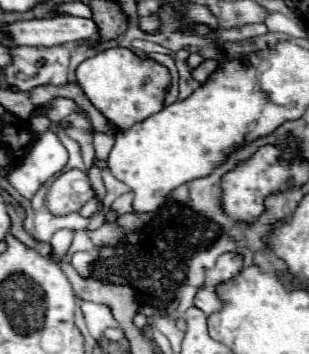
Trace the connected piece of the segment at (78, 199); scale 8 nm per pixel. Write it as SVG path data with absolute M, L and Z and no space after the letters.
M69 169L61 173L47 191L45 207L53 215L69 215L79 211L95 195L87 173Z

